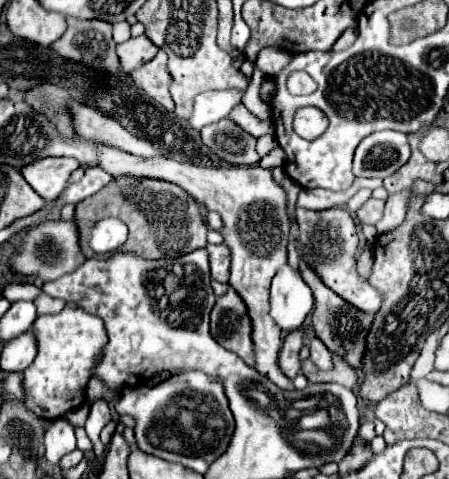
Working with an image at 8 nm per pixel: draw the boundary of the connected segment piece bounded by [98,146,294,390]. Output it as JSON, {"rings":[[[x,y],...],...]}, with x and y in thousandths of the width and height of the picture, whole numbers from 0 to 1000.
{"rings":[[[218,305],[223,317],[223,351],[232,351],[249,367],[294,367],[294,372],[343,372],[343,376],[374,376],[401,392],[414,392],[414,401],[459,430],[463,438],[481,438],[494,451],[499,472],[490,476],[490,489],[499,493],[499,514],[512,522],[512,585],[508,593],[530,610],[530,618],[543,626],[557,672],[561,672],[561,710],[566,710],[566,743],[570,743],[570,772],[601,789],[619,810],[628,814],[655,814],[650,793],[624,772],[619,764],[619,735],[628,727],[628,701],[619,685],[610,685],[610,672],[597,656],[597,610],[601,610],[601,585],[619,568],[624,555],[641,543],[641,497],[646,497],[646,451],[641,451],[641,418],[637,401],[610,380],[606,355],[579,351],[579,347],[512,347],[512,351],[477,351],[477,347],[432,347],[432,342],[405,342],[379,330],[312,330],[294,326],[285,317],[272,317],[263,309],[245,305]]]}

